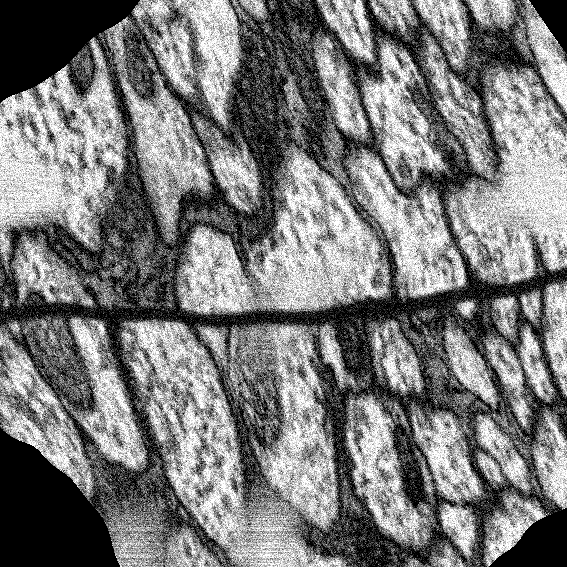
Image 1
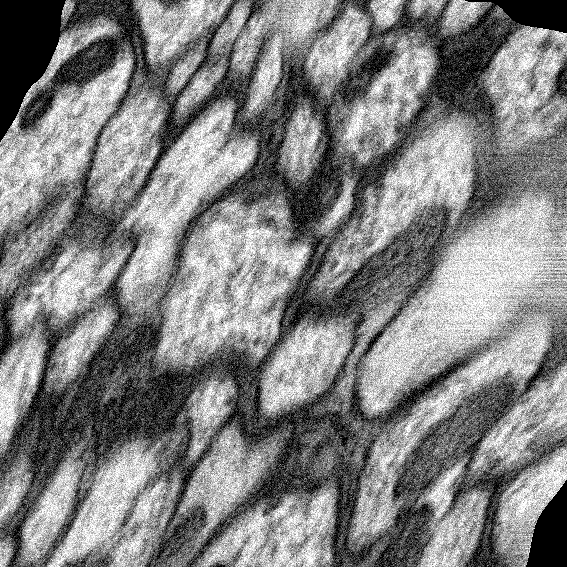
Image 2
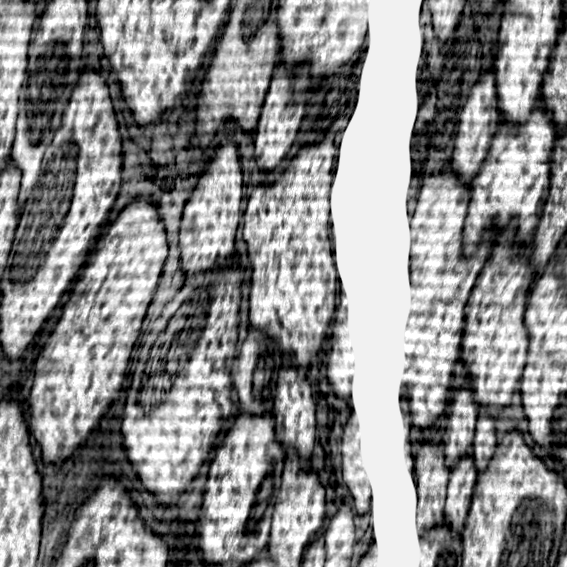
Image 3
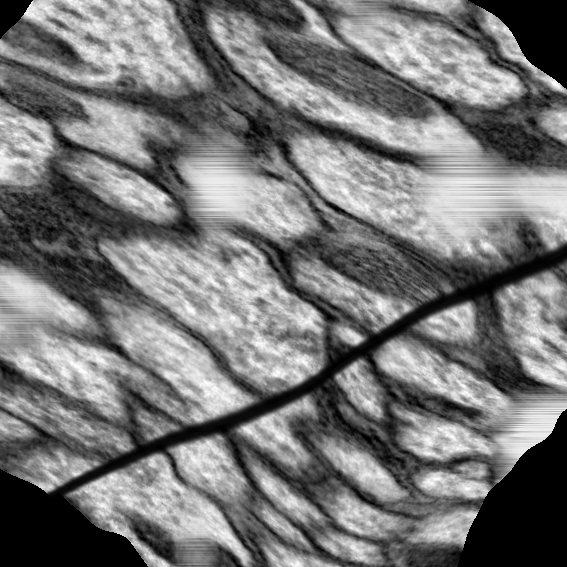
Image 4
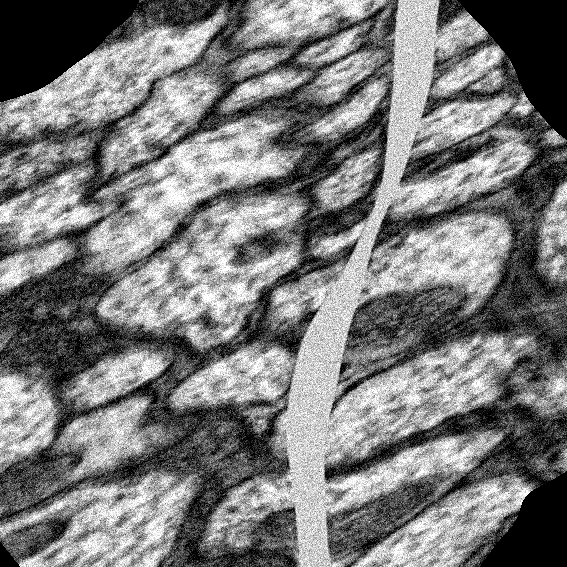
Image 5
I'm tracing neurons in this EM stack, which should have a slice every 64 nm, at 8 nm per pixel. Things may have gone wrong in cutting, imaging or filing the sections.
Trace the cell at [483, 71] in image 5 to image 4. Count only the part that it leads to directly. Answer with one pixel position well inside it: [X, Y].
[442, 483]

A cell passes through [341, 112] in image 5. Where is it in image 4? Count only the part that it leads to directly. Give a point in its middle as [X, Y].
[362, 470]

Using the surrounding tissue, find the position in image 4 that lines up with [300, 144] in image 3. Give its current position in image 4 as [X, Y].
[133, 231]

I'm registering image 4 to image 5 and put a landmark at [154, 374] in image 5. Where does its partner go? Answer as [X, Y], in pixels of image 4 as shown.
[156, 187]

